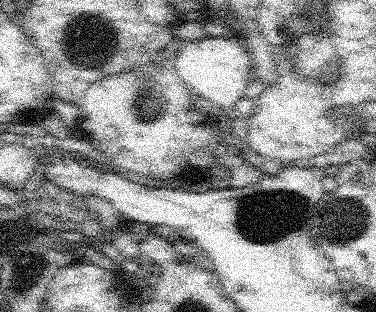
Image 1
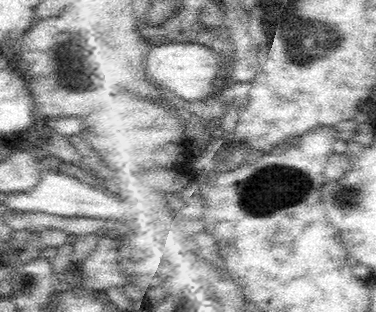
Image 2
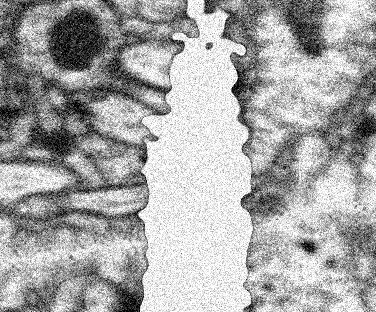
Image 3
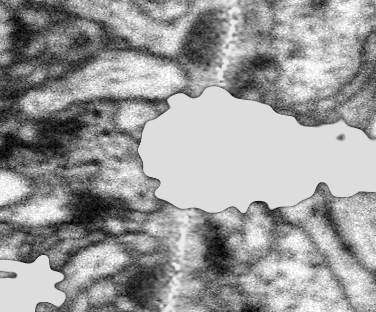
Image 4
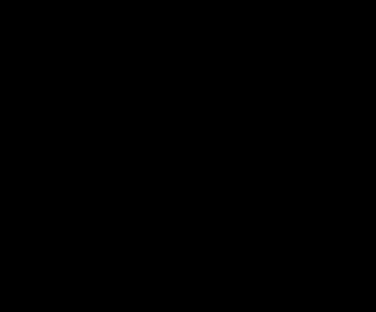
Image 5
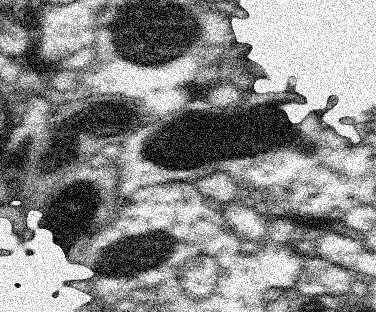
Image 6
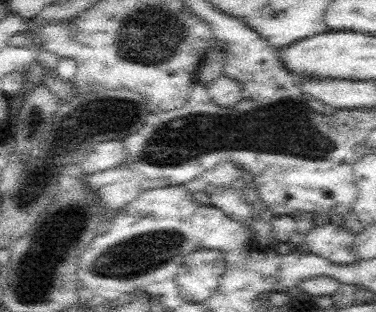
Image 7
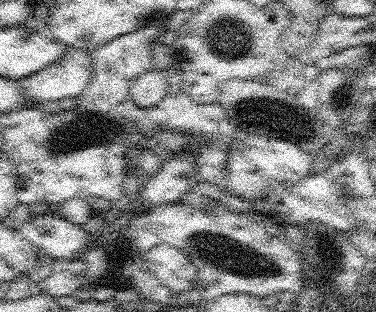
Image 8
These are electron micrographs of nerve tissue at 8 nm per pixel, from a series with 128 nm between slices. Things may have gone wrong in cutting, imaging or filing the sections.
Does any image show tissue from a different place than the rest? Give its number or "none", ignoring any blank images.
none

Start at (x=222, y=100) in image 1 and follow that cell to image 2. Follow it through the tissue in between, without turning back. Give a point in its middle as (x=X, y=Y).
(x=188, y=71)

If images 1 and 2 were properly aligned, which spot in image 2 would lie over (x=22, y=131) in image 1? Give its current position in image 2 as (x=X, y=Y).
(x=20, y=153)

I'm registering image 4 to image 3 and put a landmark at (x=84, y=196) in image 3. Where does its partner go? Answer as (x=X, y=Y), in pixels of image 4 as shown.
(x=91, y=203)

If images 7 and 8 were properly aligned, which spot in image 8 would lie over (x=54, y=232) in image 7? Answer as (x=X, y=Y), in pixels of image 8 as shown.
(x=321, y=232)

